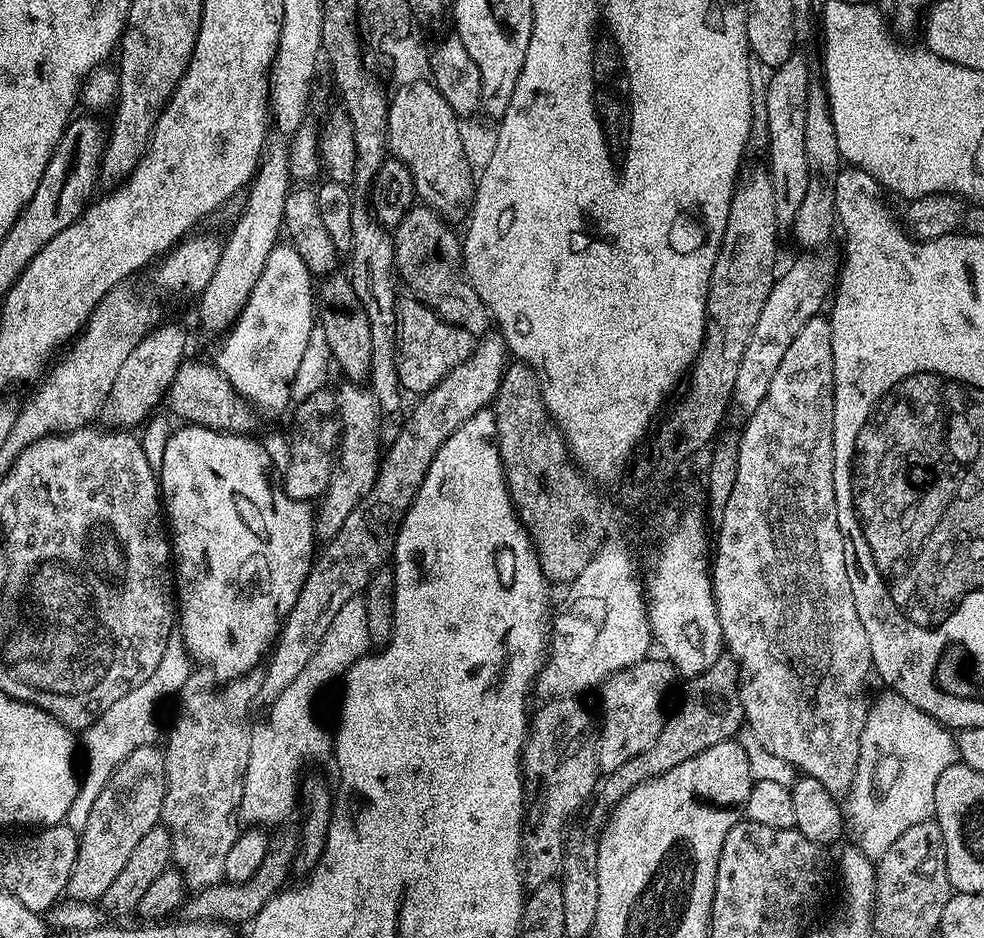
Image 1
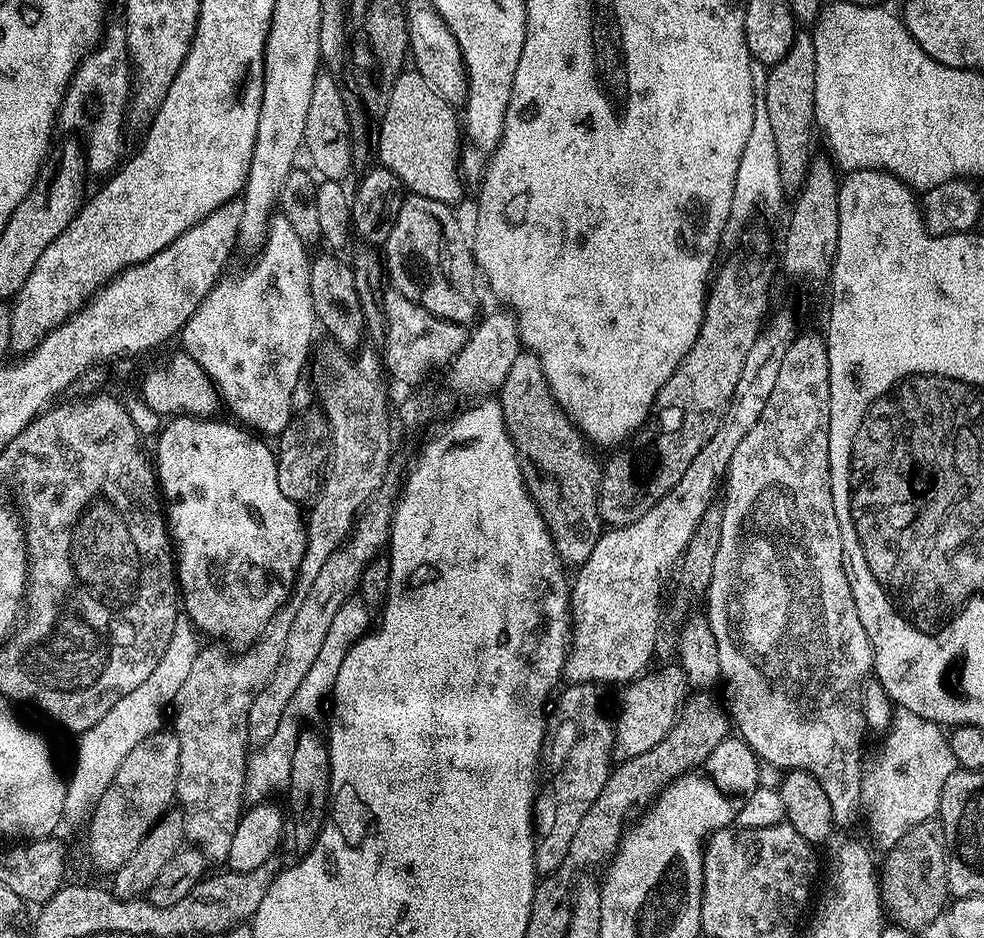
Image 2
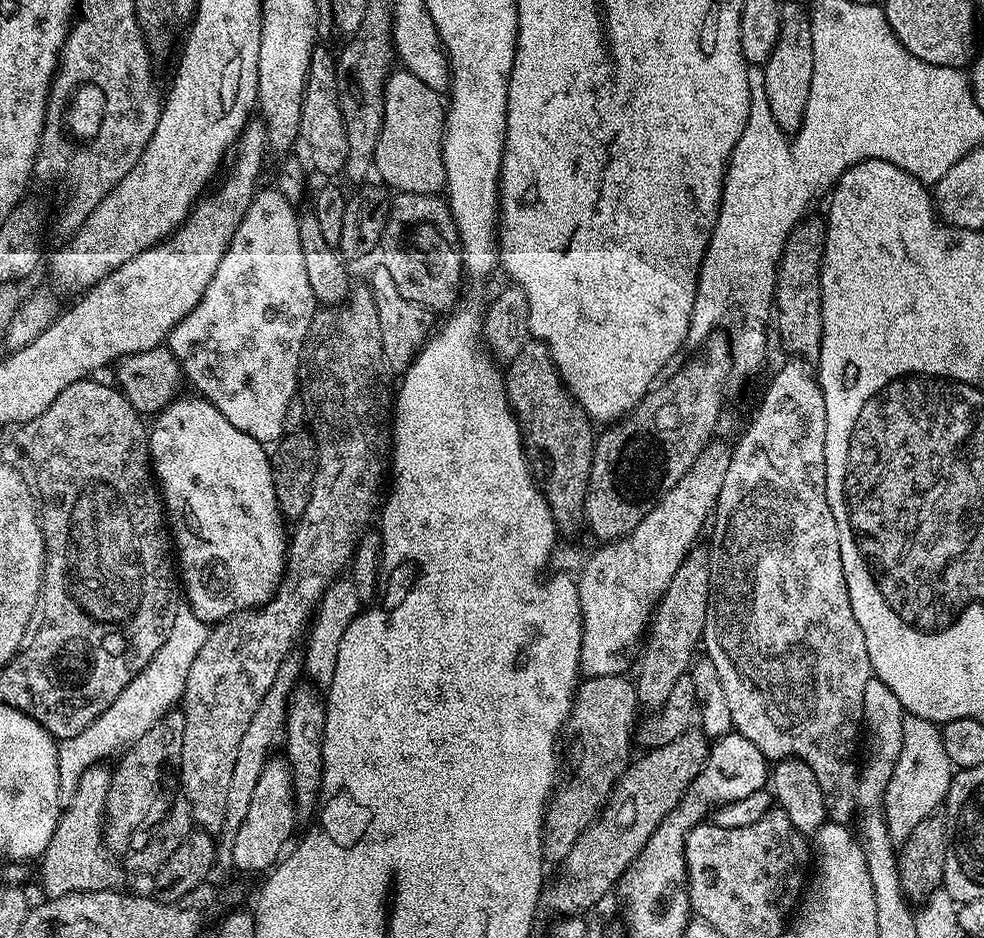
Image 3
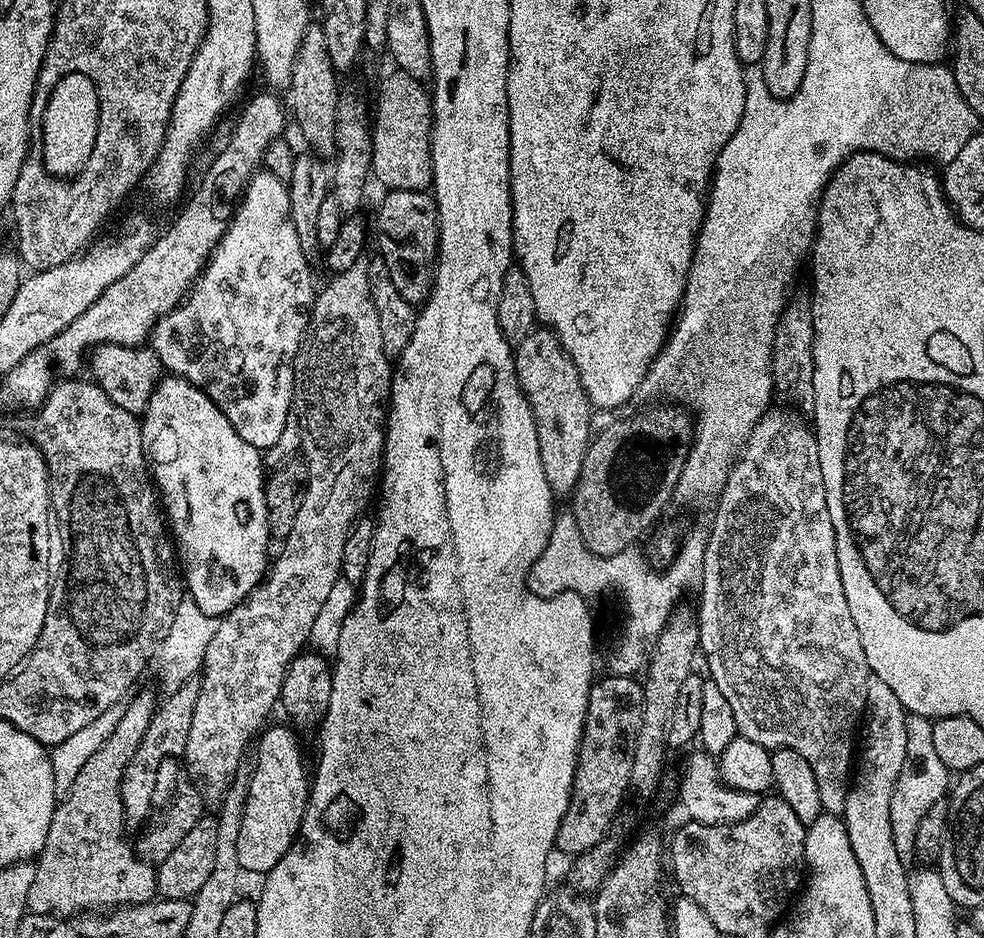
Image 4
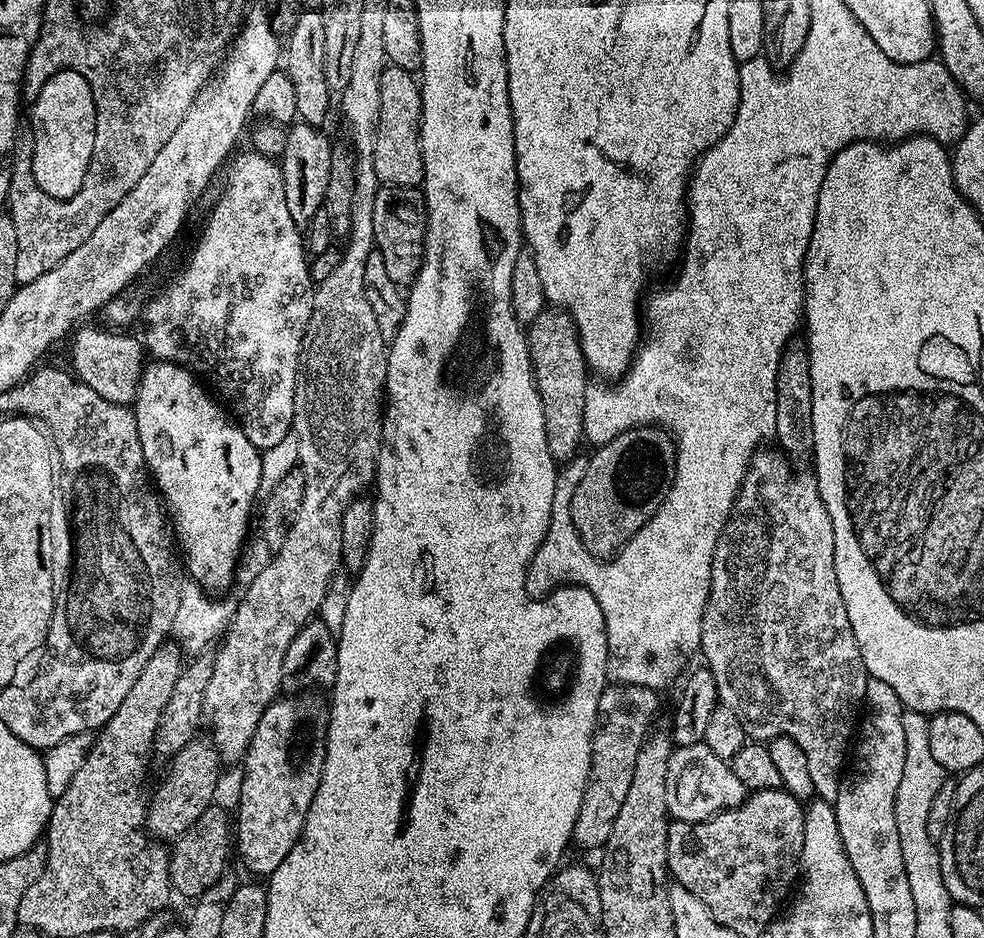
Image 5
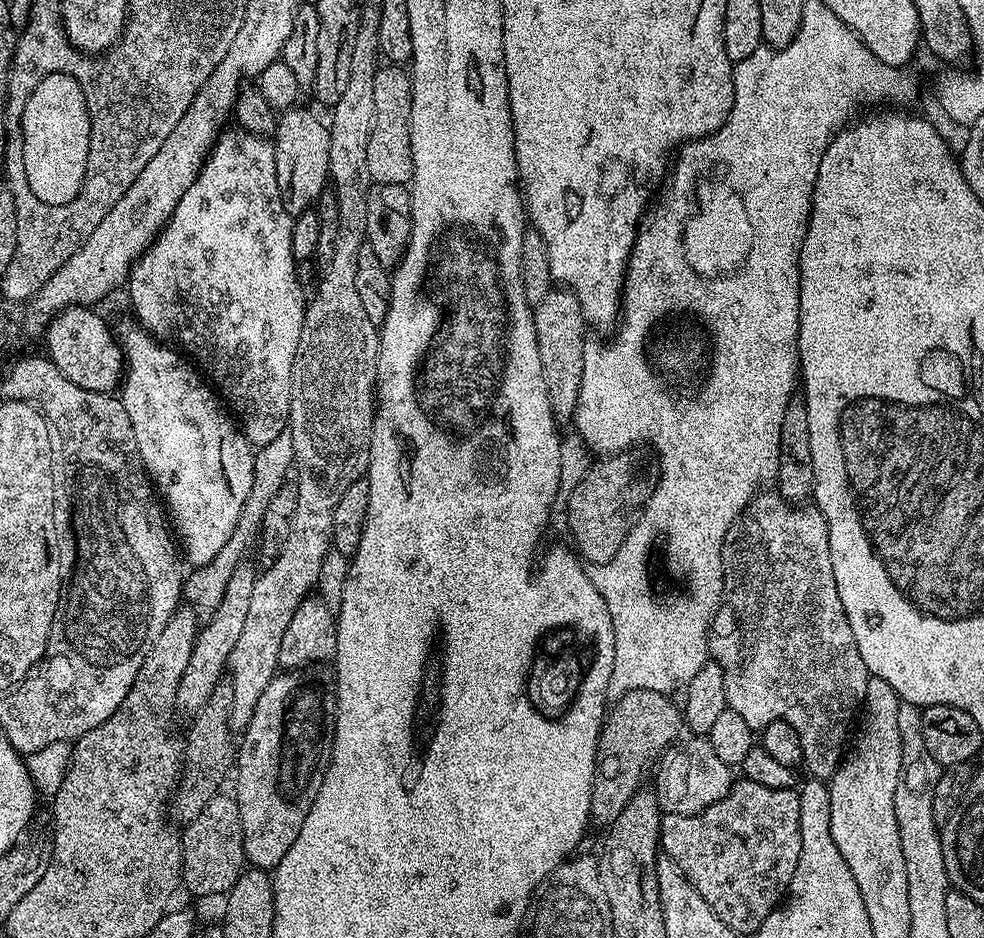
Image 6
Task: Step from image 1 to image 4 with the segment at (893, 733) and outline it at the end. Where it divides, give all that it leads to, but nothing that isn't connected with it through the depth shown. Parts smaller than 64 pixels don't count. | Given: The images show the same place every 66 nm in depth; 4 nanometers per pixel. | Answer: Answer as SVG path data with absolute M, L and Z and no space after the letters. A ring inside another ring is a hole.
M906 715L906 762L902 762L902 774L898 774L898 782L894 786L894 798L890 798L890 830L894 830L894 847L898 849L898 858L902 858L906 866L911 865L916 856L918 826L922 823L922 818L926 818L926 810L930 810L934 802L945 799L949 788L948 768L942 762L942 758L938 758L938 753L934 751L932 720L926 716Z

